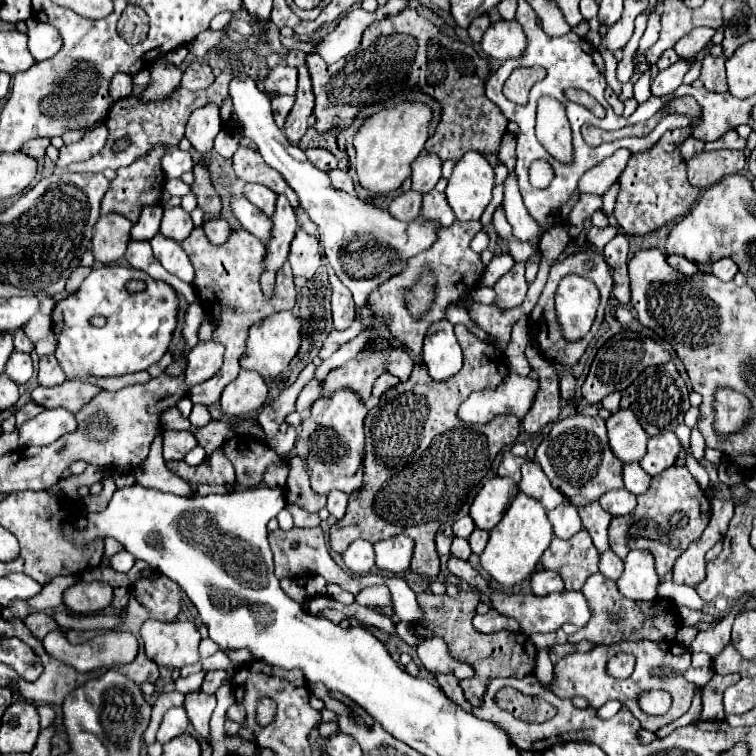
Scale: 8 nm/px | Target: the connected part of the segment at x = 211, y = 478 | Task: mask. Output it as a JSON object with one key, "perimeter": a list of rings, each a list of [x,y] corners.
{"perimeter":[[[214,450],[202,464],[198,466],[190,466],[186,462],[168,462],[168,468],[180,476],[190,488],[192,492],[198,490],[200,484],[236,484],[236,474],[234,468],[230,464],[230,460],[218,450]]]}

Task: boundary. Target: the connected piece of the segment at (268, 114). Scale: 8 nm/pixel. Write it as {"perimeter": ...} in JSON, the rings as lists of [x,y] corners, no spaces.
{"perimeter":[[[226,52],[226,60],[228,70],[232,72],[230,96],[234,100],[240,134],[250,138],[258,146],[264,162],[270,168],[278,170],[288,186],[292,186],[292,190],[298,194],[302,208],[318,226],[320,246],[324,248],[330,266],[334,268],[340,282],[352,292],[356,306],[362,306],[368,300],[368,292],[372,292],[372,288],[378,288],[380,284],[384,284],[384,280],[390,280],[392,276],[404,272],[408,258],[428,250],[436,242],[438,230],[442,226],[436,224],[436,220],[430,222],[424,218],[416,218],[414,222],[406,224],[396,222],[396,218],[392,218],[386,208],[380,208],[374,202],[362,200],[344,190],[332,188],[328,174],[320,172],[306,158],[304,150],[294,146],[284,136],[284,130],[274,124],[270,100],[264,92],[258,90],[254,78],[246,74],[244,62],[234,52]]]}

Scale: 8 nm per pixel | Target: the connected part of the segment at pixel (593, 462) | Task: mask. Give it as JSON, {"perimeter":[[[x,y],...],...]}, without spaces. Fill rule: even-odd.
{"perimeter":[[[572,414],[556,422],[536,450],[536,462],[556,490],[560,490],[574,506],[596,502],[608,490],[624,488],[622,462],[612,454],[606,438],[606,422],[600,416]]]}

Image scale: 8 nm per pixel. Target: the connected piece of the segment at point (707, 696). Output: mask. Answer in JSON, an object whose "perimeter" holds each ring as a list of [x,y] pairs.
{"perimeter":[[[728,674],[728,676],[714,676],[702,692],[702,714],[700,720],[724,720],[724,708],[722,708],[722,694],[728,686],[736,684],[740,676]]]}

